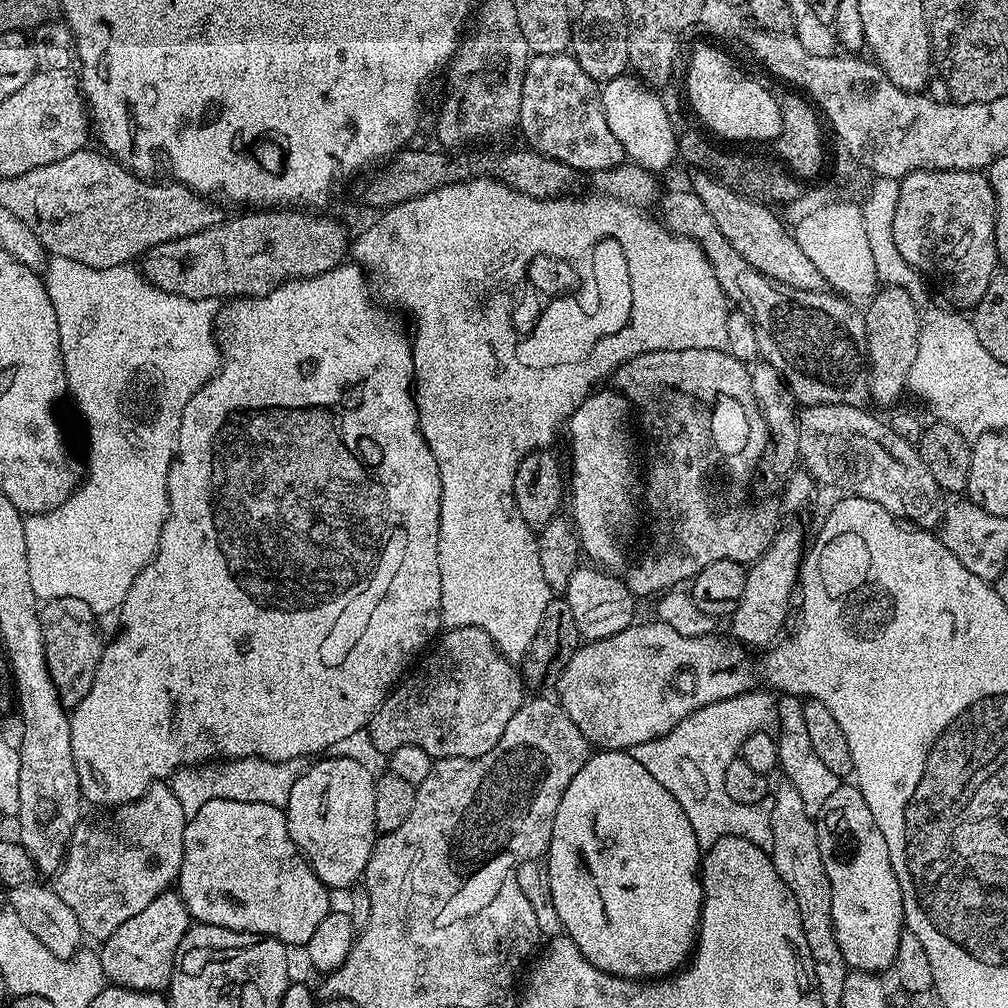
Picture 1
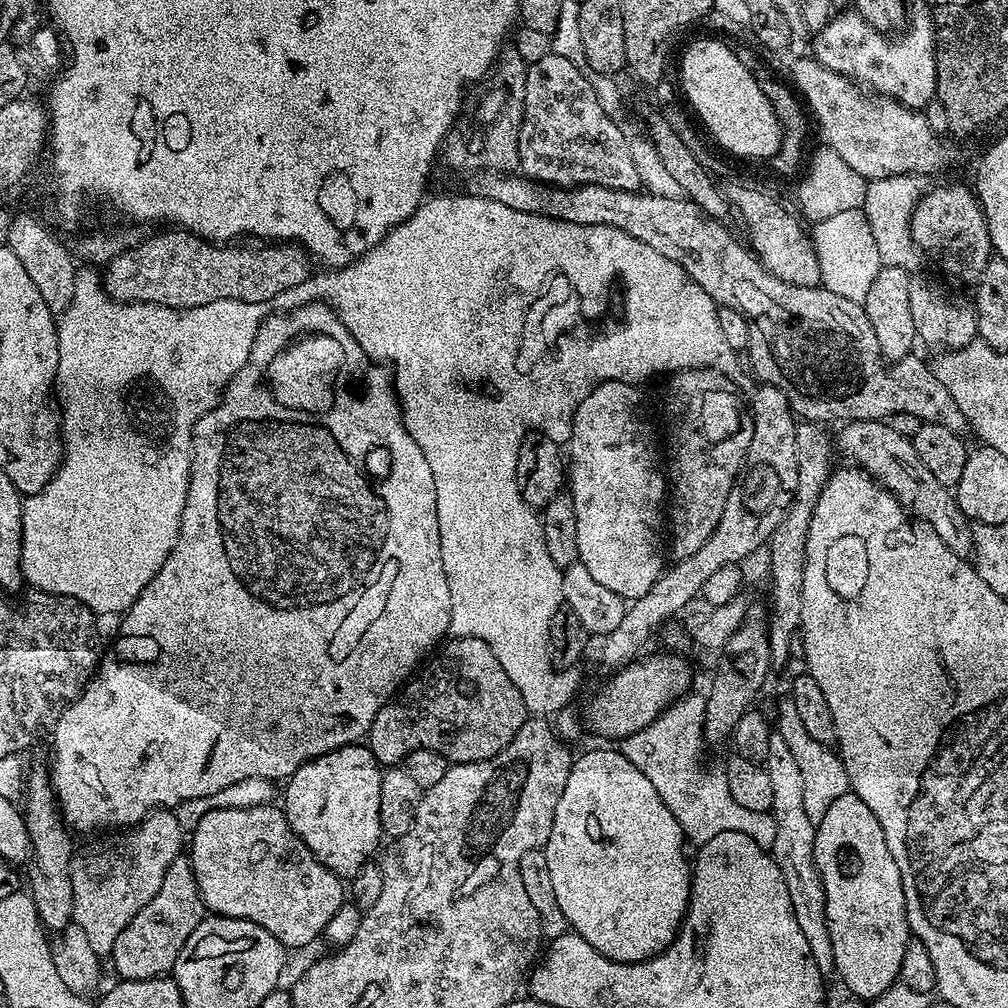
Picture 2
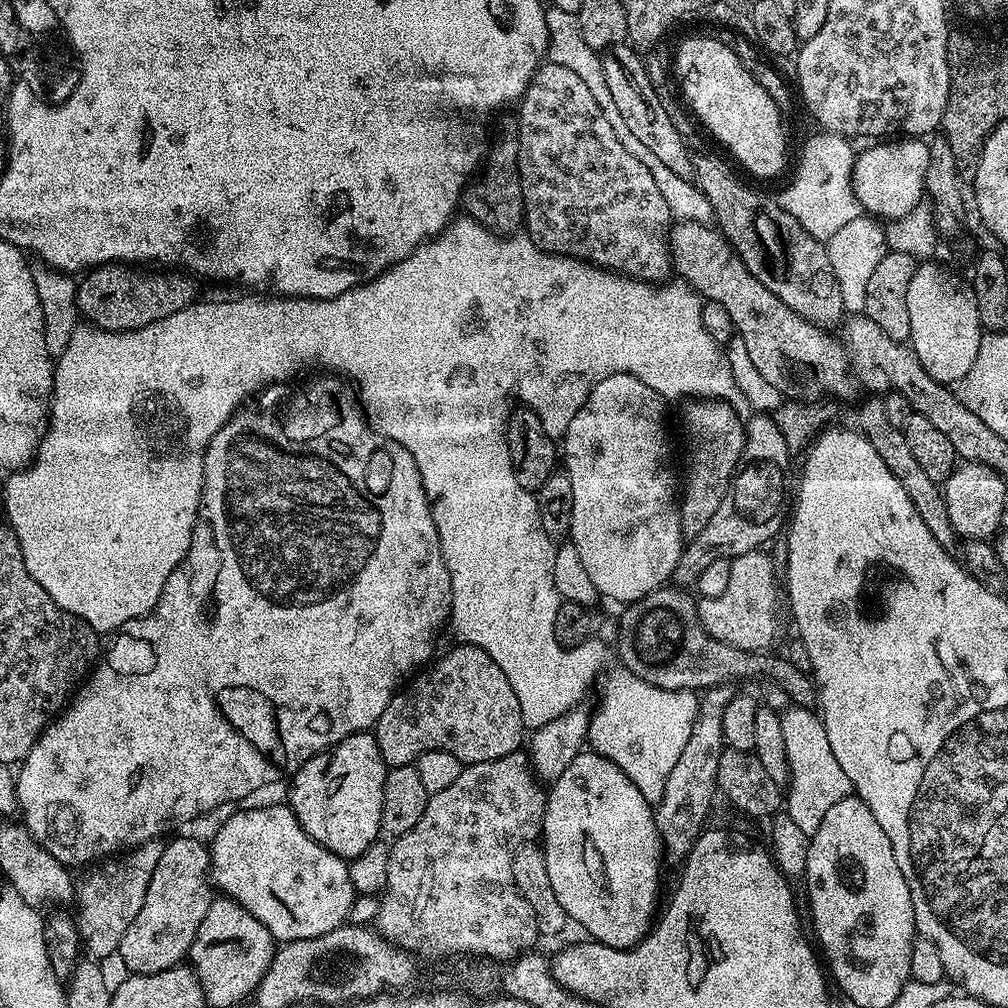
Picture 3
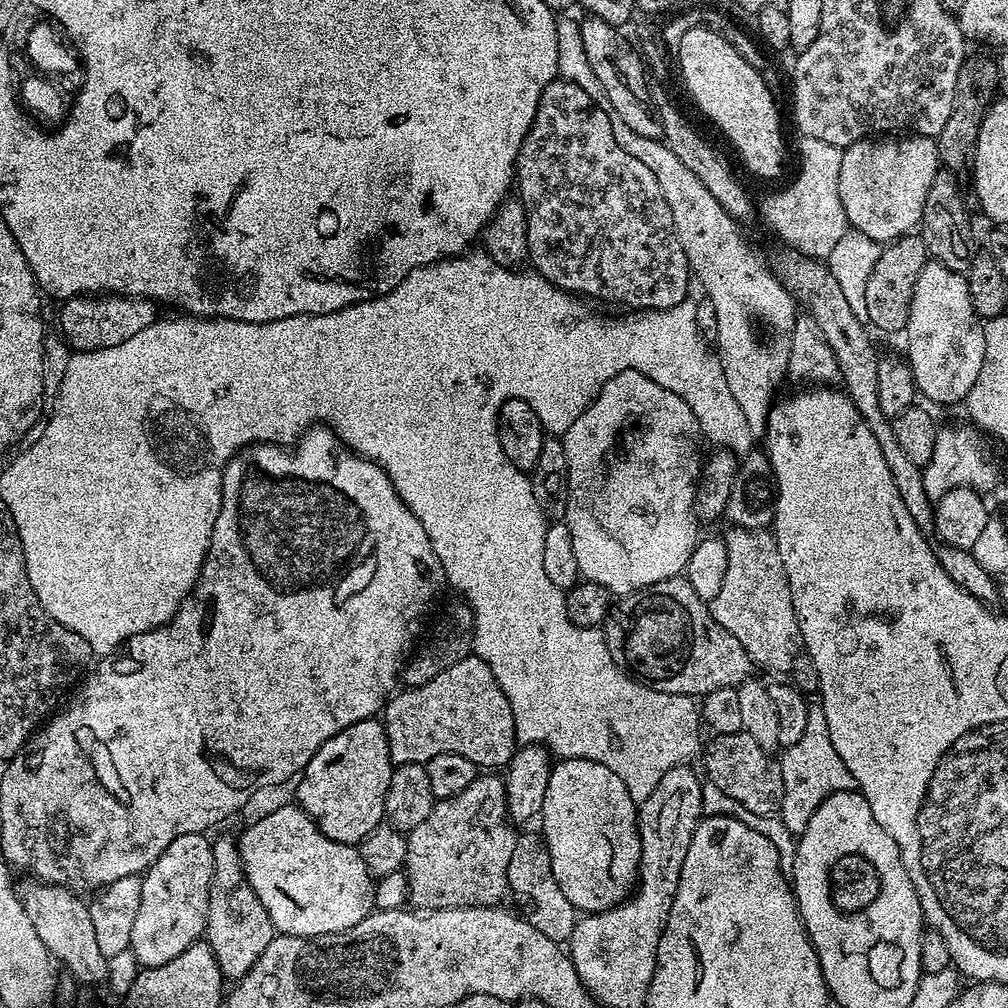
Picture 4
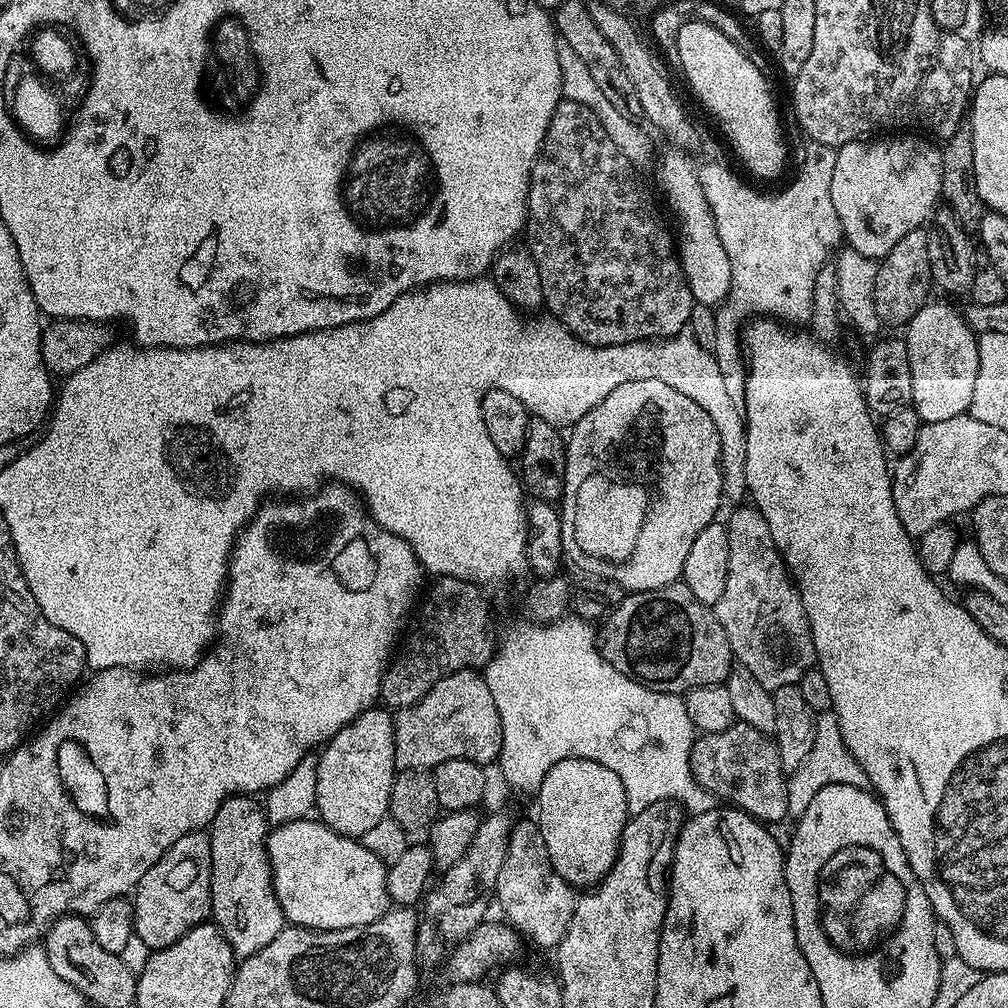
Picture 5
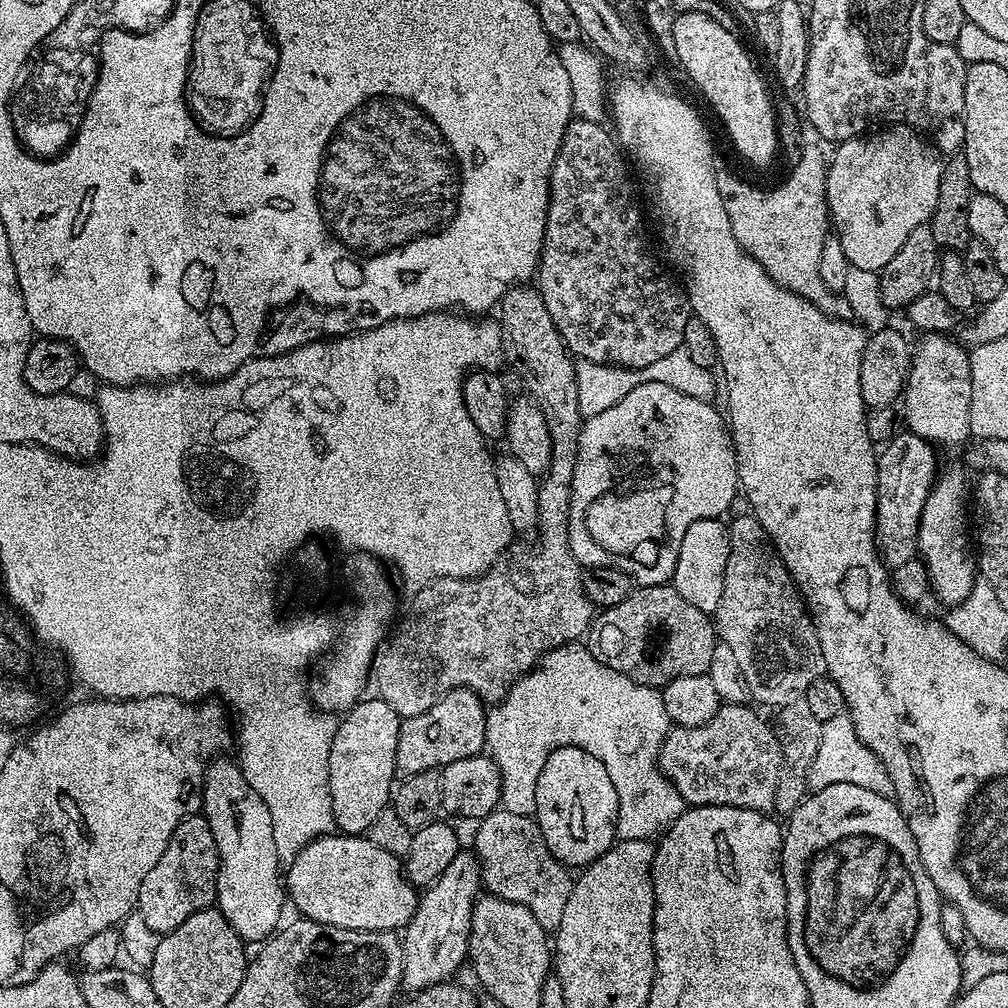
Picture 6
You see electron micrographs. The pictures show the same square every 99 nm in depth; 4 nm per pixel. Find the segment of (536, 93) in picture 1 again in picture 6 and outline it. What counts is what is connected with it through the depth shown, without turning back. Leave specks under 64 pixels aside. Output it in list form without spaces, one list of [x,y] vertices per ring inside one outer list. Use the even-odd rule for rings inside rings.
[[[573,118],[566,126],[566,134],[562,138],[562,146],[554,158],[552,172],[548,175],[548,213],[546,214],[546,230],[540,251],[540,267],[538,269],[538,291],[542,302],[546,302],[546,310],[550,310],[550,318],[554,318],[554,326],[564,339],[564,347],[573,357],[589,360],[595,364],[614,364],[618,368],[645,368],[658,358],[666,358],[674,350],[678,350],[684,342],[686,322],[690,315],[688,293],[679,283],[676,284],[663,272],[656,268],[656,260],[648,249],[648,232],[644,229],[644,216],[640,213],[640,204],[636,201],[636,188],[628,177],[629,165],[625,153],[614,139],[611,131],[607,132],[604,124],[586,122]]]

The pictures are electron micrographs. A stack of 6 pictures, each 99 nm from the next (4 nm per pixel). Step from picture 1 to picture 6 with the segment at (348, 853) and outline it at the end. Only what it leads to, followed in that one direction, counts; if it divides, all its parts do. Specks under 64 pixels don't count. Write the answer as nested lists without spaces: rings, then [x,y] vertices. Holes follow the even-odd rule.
[[[379,698],[361,699],[337,723],[330,746],[330,798],[332,822],[341,833],[364,834],[372,823],[389,807],[397,779],[396,751],[400,737],[401,716]]]

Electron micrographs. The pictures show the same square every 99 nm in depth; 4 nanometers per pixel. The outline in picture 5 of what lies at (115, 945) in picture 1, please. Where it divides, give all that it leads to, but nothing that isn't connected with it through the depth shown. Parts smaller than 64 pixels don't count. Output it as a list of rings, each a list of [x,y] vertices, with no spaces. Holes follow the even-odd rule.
[[[207,831],[191,832],[178,838],[178,842],[146,870],[134,889],[132,913],[134,935],[142,938],[150,950],[178,942],[191,928],[197,928],[211,917],[212,859]]]

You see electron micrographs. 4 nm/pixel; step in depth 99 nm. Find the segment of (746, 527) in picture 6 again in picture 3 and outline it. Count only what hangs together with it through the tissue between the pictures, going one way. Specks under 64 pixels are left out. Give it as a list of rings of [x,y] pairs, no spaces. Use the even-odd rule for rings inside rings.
[[[757,550],[742,554],[735,561],[732,573],[730,574],[730,586],[718,598],[703,598],[697,603],[698,618],[706,630],[718,642],[726,642],[735,648],[741,648],[747,652],[762,652],[771,649],[775,642],[776,635],[780,632],[780,600],[782,604],[782,592],[776,589],[776,568],[771,555],[767,551]]]

